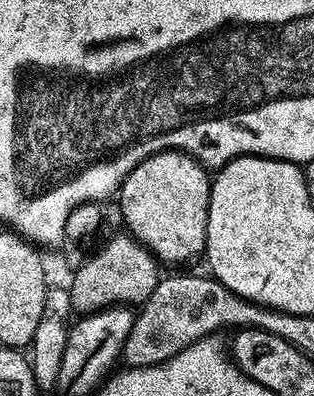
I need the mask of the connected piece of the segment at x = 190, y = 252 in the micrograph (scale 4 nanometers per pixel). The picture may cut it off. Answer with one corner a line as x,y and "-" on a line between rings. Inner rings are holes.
161,151
148,157
140,165
136,165
132,173
128,173
128,177
118,189
116,202
122,210
122,219
126,222
125,230
142,246
148,248
159,264
186,263
197,255
199,258
206,250
211,182
207,168
185,151

